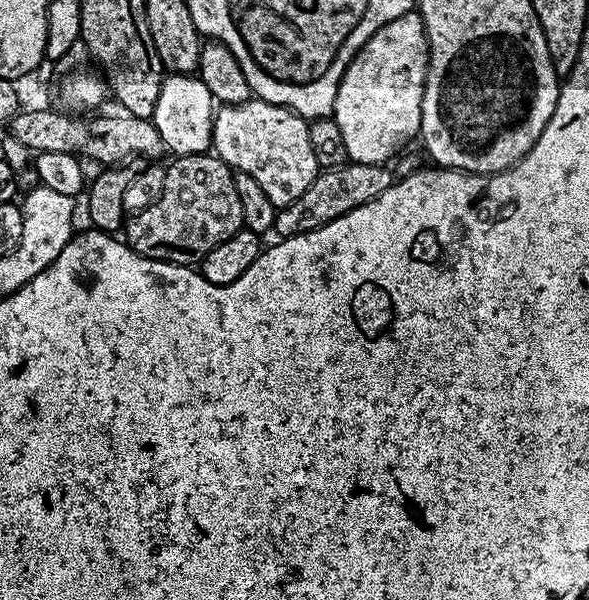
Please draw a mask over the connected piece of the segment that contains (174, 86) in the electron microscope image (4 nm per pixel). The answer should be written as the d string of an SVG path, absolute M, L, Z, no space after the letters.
M169 74L162 77L159 100L151 121L170 155L203 154L213 145L213 115L215 103L207 84L199 76Z

